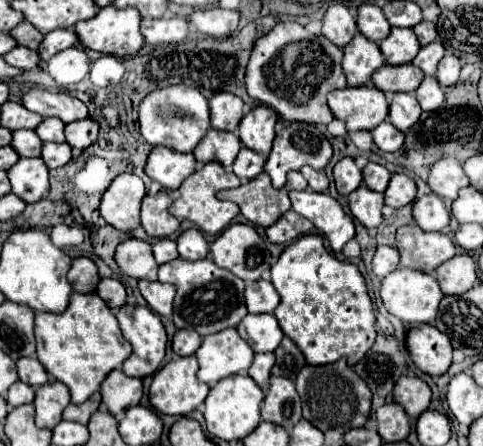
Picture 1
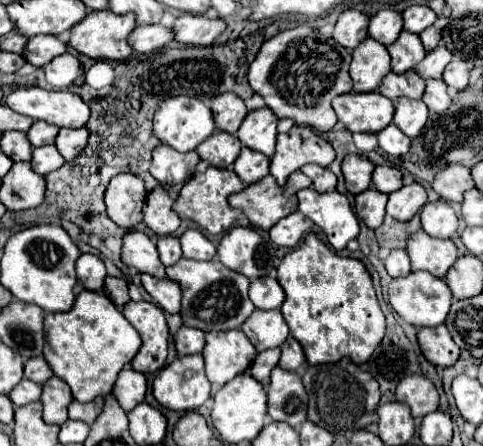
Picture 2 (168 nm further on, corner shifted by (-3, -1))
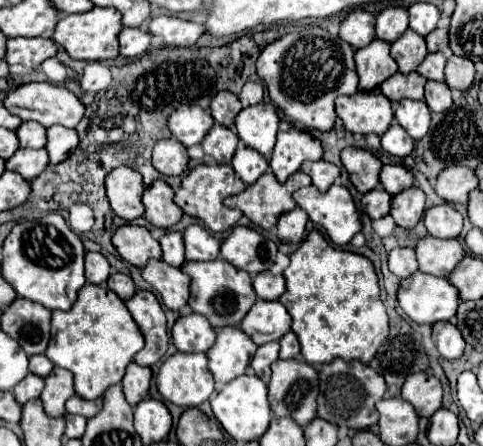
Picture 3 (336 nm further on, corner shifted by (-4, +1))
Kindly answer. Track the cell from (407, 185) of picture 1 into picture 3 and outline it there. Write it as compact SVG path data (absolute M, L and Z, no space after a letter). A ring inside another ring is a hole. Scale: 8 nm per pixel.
M410 187L392 197L392 211L396 225L404 229L414 229L424 215L424 193L418 187Z

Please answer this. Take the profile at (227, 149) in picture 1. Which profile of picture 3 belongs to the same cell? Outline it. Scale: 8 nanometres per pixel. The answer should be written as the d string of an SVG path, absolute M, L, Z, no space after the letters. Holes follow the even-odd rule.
M216 123L204 137L202 147L204 153L210 155L216 163L230 163L238 147L238 135L232 129Z

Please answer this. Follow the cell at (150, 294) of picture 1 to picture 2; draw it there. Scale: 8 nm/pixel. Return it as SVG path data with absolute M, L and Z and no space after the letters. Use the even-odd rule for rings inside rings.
M141 275L145 291L153 301L167 313L179 313L181 309L181 289L171 279L155 279L151 275Z

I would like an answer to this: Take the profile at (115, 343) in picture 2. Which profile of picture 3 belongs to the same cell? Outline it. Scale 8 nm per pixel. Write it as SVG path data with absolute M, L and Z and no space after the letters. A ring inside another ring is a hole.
M86 283L78 291L78 301L70 311L52 313L52 343L46 357L74 373L76 395L82 399L98 399L110 385L122 381L132 357L144 347L144 337L124 301L108 287Z

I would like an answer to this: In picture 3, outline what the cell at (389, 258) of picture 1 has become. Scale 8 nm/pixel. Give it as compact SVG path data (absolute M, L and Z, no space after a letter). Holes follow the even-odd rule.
M402 247L392 249L388 253L388 267L400 279L406 279L412 273L416 273L418 271L418 261L416 261L414 249L402 249Z

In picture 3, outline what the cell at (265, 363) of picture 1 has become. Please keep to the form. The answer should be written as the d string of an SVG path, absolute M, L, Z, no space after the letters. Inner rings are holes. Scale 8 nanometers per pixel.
M272 341L272 343L260 345L258 351L254 353L252 369L264 383L270 381L270 365L278 359L278 349L280 349L280 345L276 341Z

